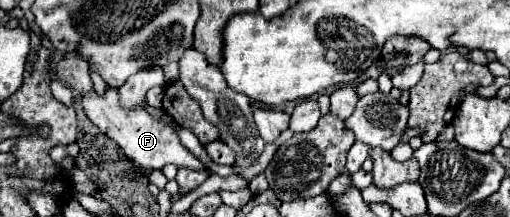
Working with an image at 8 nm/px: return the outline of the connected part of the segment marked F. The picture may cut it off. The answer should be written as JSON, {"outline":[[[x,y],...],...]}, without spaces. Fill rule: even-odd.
{"outline":[[[108,88],[106,96],[100,98],[96,92],[84,94],[84,112],[86,116],[100,128],[100,132],[104,132],[106,136],[110,136],[122,150],[124,154],[136,162],[138,166],[142,166],[144,170],[162,170],[166,164],[174,164],[176,168],[186,166],[190,170],[206,170],[210,172],[204,162],[200,162],[190,150],[186,150],[178,136],[174,134],[172,126],[168,126],[166,122],[160,122],[156,118],[152,118],[146,110],[136,108],[136,110],[124,110],[118,102],[118,94],[114,88]]]}

